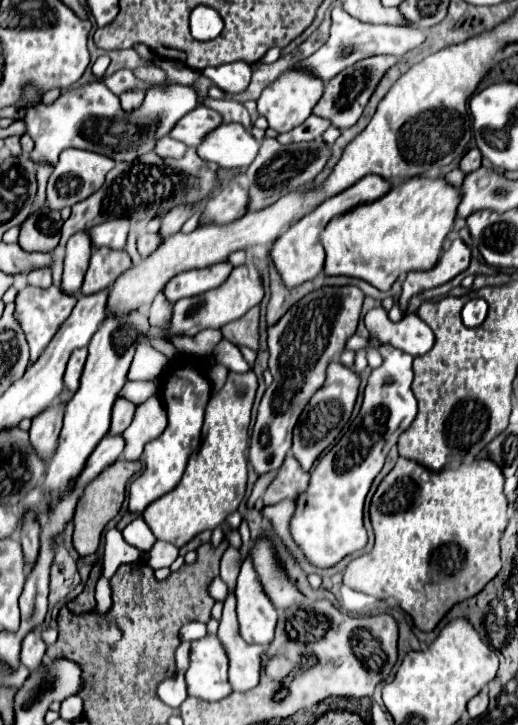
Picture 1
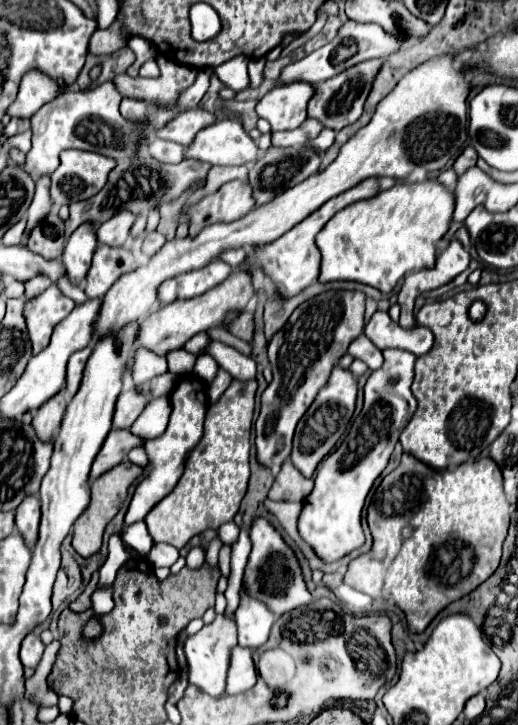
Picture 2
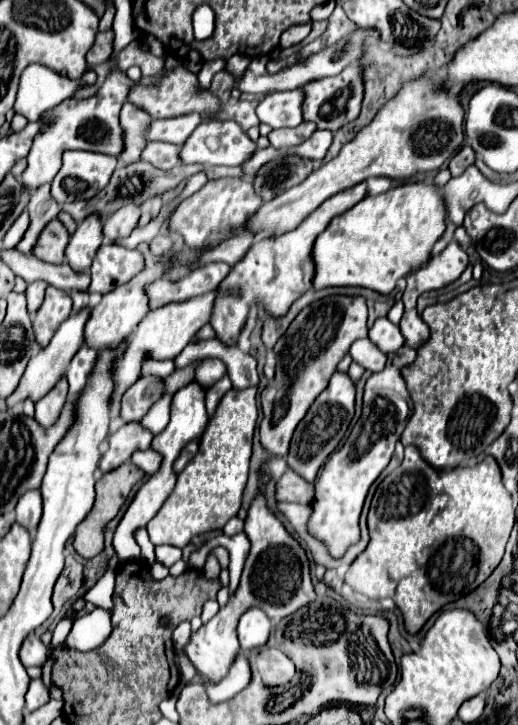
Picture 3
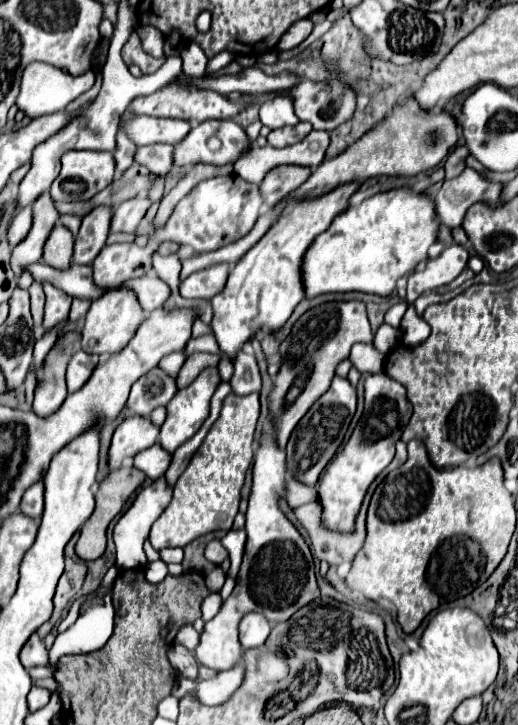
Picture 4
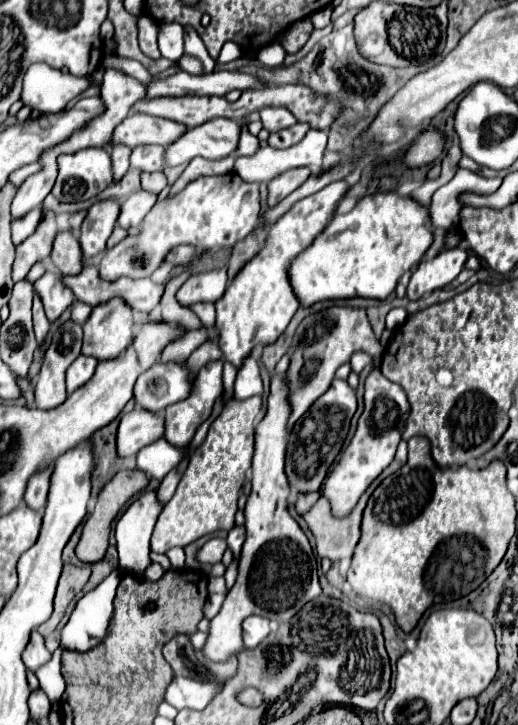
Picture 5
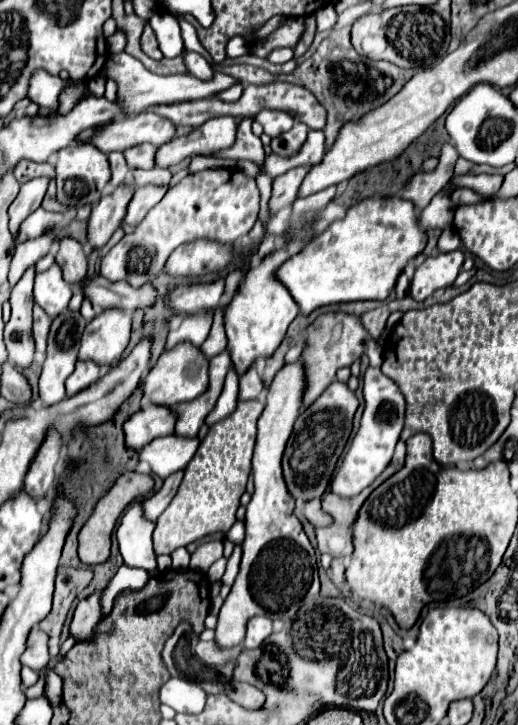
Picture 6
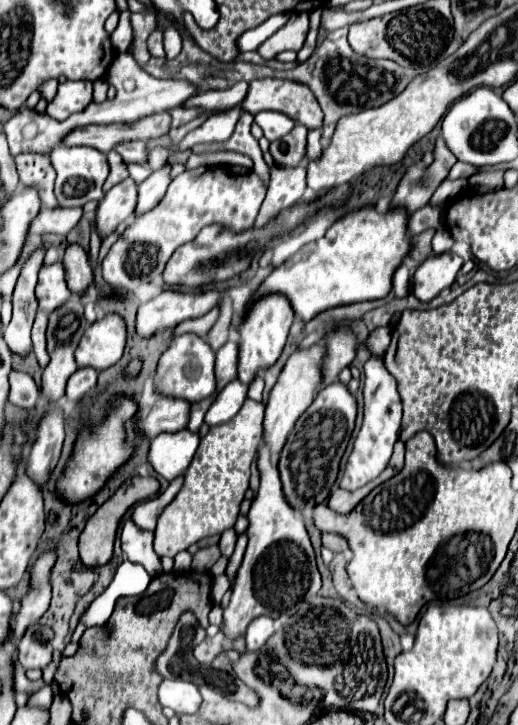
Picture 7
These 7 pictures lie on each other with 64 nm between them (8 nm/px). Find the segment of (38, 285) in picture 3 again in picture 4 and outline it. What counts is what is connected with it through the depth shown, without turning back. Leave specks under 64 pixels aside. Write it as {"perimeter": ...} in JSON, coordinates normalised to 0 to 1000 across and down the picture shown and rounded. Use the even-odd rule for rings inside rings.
{"perimeter":[[[66,389],[58,397],[58,430],[62,430],[62,439],[66,439],[66,450],[77,455],[81,450],[81,425],[85,425],[85,400],[73,389]]]}

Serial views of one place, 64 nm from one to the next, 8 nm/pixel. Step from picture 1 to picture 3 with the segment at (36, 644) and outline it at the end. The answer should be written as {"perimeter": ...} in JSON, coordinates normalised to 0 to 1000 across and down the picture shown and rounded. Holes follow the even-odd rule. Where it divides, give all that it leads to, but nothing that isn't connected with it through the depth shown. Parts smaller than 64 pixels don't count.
{"perimeter":[[[54,874],[42,894],[39,894],[39,910],[50,921],[58,919],[81,919],[89,913],[89,891],[69,874]]]}

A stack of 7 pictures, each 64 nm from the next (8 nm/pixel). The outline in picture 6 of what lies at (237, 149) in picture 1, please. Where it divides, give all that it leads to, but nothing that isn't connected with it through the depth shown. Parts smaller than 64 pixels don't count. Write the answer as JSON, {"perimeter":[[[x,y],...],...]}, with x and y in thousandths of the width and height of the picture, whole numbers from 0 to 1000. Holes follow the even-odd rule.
{"perimeter":[[[409,163],[386,174],[367,179],[363,185],[328,193],[324,199],[305,204],[301,229],[328,232],[347,226],[355,218],[371,215],[405,215],[432,204],[444,204],[456,196],[456,163]]]}

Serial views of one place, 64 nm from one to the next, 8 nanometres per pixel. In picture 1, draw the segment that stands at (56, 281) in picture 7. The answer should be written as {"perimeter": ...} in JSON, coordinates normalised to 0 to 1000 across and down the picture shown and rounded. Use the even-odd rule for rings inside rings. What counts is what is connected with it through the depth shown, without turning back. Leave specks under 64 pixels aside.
{"perimeter":[[[46,394],[46,397],[35,400],[27,419],[31,419],[31,444],[39,447],[39,452],[50,461],[50,469],[54,469],[54,477],[58,477],[58,502],[62,502],[77,494],[77,488],[97,474],[97,469],[112,458],[112,452],[131,441],[139,425],[147,422],[147,411],[124,408],[112,400],[112,394],[97,394],[89,400],[69,397],[69,394]]]}

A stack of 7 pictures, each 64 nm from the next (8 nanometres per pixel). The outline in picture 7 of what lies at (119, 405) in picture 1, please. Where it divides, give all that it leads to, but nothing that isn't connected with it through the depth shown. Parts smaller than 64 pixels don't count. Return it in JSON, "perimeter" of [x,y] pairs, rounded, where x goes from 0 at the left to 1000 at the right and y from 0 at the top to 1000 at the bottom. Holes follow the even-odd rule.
{"perimeter":[[[351,461],[332,469],[324,483],[305,497],[305,510],[297,516],[297,543],[332,546],[347,552],[394,552],[413,543],[417,521],[413,521],[413,486],[398,474],[398,469],[375,461]]]}

